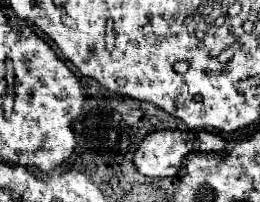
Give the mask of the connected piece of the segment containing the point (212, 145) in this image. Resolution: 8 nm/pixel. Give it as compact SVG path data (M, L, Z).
M200 131L200 133L204 133L204 149L202 151L222 151L224 149L226 141L220 135L206 133L206 131Z

